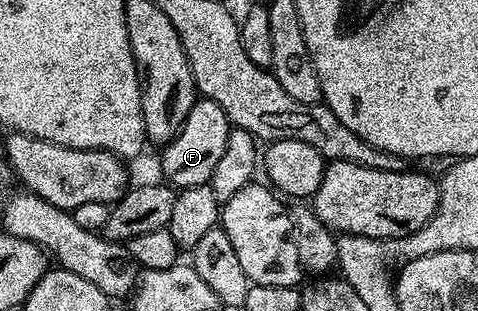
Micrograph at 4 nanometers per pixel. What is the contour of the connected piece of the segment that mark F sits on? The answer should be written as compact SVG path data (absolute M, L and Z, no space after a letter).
M198 98L177 136L164 144L162 151L165 152L161 155L164 182L177 189L206 186L215 173L215 165L219 165L219 157L223 157L223 149L227 149L230 130L231 124L223 109L215 105L215 101Z

